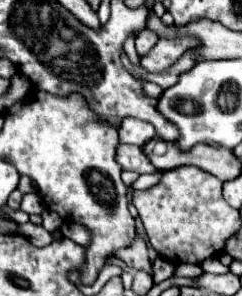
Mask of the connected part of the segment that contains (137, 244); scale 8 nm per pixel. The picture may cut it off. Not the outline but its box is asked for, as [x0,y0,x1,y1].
[115,236,151,274]

